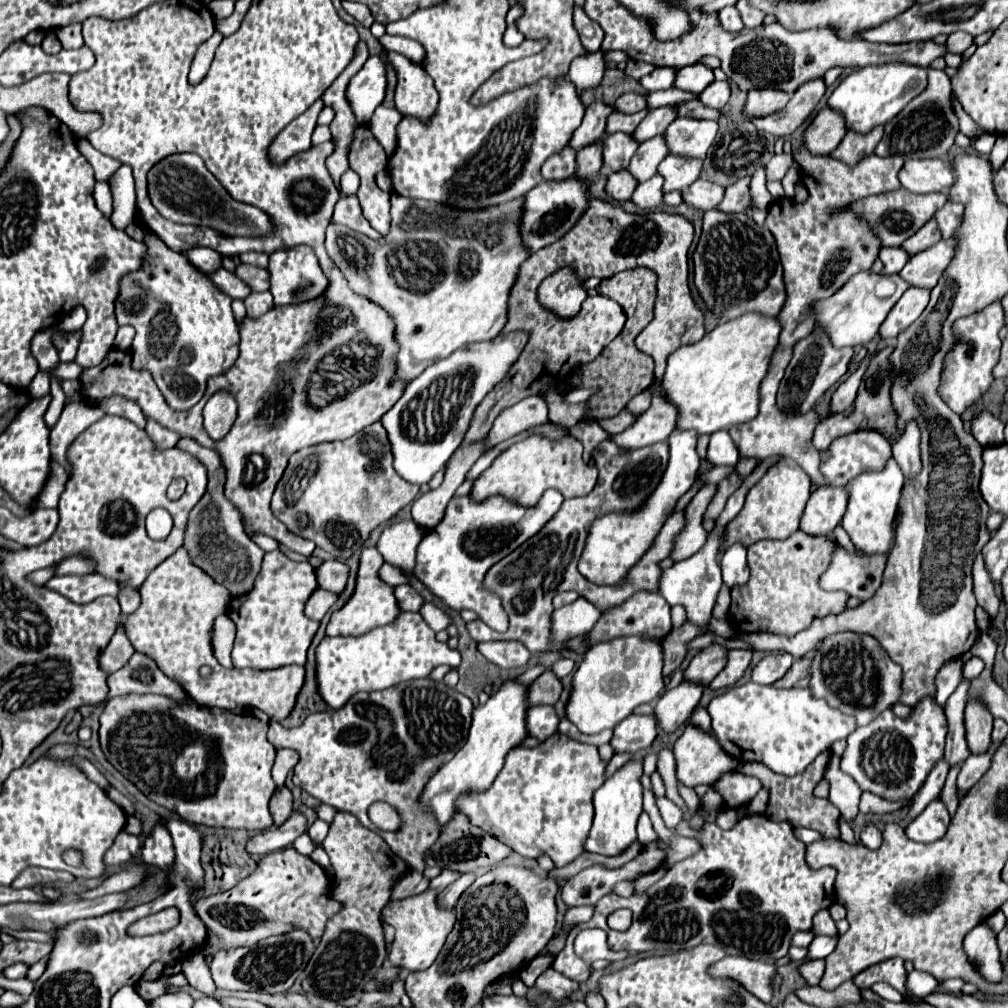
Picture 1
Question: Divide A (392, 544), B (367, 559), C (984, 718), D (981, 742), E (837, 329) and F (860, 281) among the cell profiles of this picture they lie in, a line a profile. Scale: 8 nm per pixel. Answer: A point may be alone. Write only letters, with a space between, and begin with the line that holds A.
A
B
C D
E F

